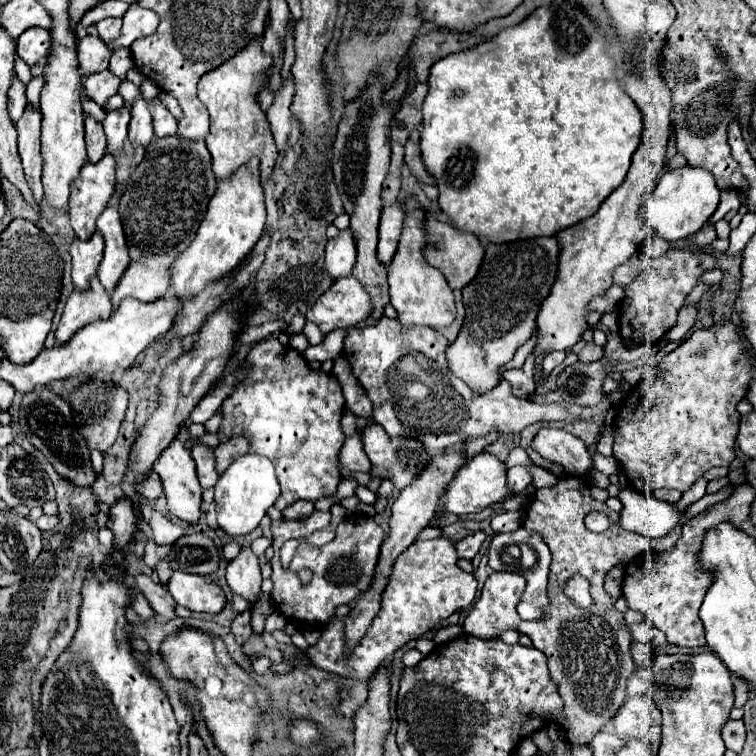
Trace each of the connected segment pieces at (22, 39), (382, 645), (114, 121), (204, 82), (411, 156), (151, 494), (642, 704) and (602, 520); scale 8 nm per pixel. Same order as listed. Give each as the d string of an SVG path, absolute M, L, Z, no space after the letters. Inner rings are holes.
M29 28L29 32L23 32L17 40L17 52L29 66L37 64L39 58L47 56L49 46L51 46L51 34L45 28Z
M445 536L425 542L417 540L395 560L393 574L383 592L381 612L373 618L371 628L367 630L361 644L353 650L353 654L345 658L343 620L333 620L333 624L329 624L323 630L317 646L307 650L307 656L313 666L323 668L327 672L345 678L369 680L375 674L375 670L381 664L389 662L393 658L393 652L397 652L409 640L415 640L425 632L433 630L441 620L449 618L453 612L469 608L475 600L475 592L477 592L475 576L463 572L457 566L455 542L451 542Z
M119 108L117 112L107 112L107 118L103 120L103 128L107 134L107 152L115 158L123 150L123 142L127 140L127 124L131 120L129 108Z
M257 38L253 40L253 44L247 44L243 52L237 52L233 60L227 60L199 80L199 100L211 114L211 130L209 136L205 136L205 142L213 156L213 172L217 180L229 178L241 164L249 162L253 156L261 160L261 180L265 182L271 176L279 152L273 134L269 132L265 112L257 104L257 94L265 86L265 80L261 80L259 76L263 76L265 70L271 68L271 64L273 56L265 56L265 52L261 52L261 38Z
M417 130L409 136L407 144L405 144L405 162L411 168L413 176L425 184L435 184L435 180L429 176L429 172L425 170L423 162L421 162L421 152L419 152L419 136Z
M151 472L151 474L139 484L139 492L141 492L143 496L147 496L149 500L157 500L157 498L161 498L161 496L163 496L161 478L159 478L155 472Z
M631 696L619 708L613 718L615 734L621 738L637 738L649 744L651 748L659 748L661 740L661 712L649 696Z
M591 512L589 516L585 516L585 526L595 532L605 532L605 528L609 528L609 518L601 512Z

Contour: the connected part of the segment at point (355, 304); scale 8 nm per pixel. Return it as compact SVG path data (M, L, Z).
M353 276L337 278L335 284L323 292L305 314L321 332L329 334L337 328L349 328L365 320L371 312L371 298Z

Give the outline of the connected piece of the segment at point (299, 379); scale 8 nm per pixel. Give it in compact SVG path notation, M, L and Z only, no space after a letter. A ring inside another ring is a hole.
M277 338L257 342L247 354L245 374L235 384L231 396L223 402L223 422L219 440L235 436L249 440L249 450L267 456L275 464L281 496L275 502L277 510L291 506L297 500L319 500L329 486L329 496L339 486L337 454L345 442L341 432L341 414L345 398L341 384L333 374L309 368L301 352L291 346L281 346Z

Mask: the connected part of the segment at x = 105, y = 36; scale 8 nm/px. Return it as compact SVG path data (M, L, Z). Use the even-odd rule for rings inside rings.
M103 18L95 26L103 42L111 42L121 34L121 18Z

